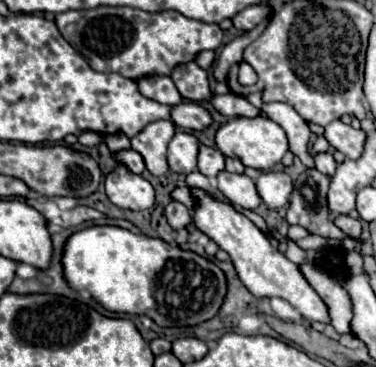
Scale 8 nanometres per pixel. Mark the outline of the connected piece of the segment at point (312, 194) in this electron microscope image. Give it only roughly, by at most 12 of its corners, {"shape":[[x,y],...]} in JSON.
{"shape":[[326,177],[294,181],[286,219],[324,239],[346,235],[328,219]]}

